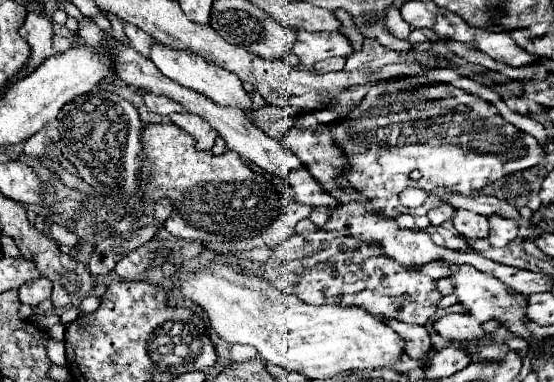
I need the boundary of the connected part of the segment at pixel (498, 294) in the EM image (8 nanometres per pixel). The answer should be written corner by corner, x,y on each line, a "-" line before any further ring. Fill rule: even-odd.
448,263
450,267
450,275
446,277
452,285
454,285
454,295
458,297
458,301
468,309
466,317
472,317
480,323
488,321
488,319
498,319
502,325
506,325
512,333
516,333
518,337
524,337
526,341
530,341
530,333
524,327
524,305
526,299
524,297
514,297
514,291
508,289
500,279
494,279
492,275
486,275
478,269
474,269
472,265
456,265
456,263

